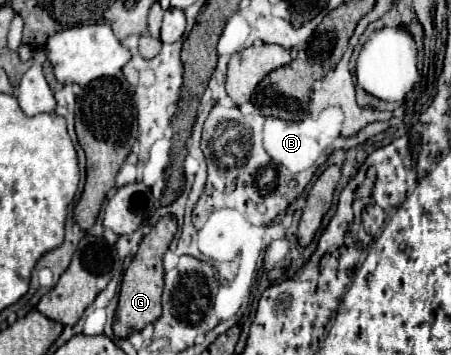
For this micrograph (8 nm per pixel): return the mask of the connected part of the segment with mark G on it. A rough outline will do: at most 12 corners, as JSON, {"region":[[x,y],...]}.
{"region":[[165,215],[125,269],[113,319],[127,337],[161,315],[163,265],[177,231]]}

